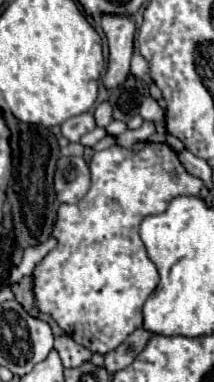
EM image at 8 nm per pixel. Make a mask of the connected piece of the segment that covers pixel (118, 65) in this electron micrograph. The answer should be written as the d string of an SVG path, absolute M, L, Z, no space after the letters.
M102 16L102 28L108 40L108 72L104 88L112 90L130 74L130 58L134 52L134 22L126 16Z

